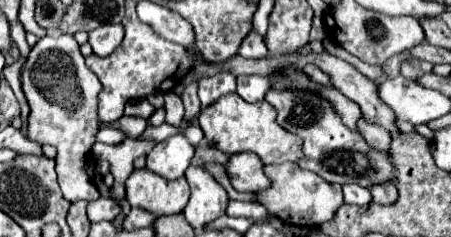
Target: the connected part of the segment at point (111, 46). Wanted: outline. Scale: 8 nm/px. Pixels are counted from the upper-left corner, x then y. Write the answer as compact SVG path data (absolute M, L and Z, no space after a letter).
M106 24L106 26L90 32L88 42L90 42L94 54L108 56L120 46L122 38L124 38L124 26L122 24Z

